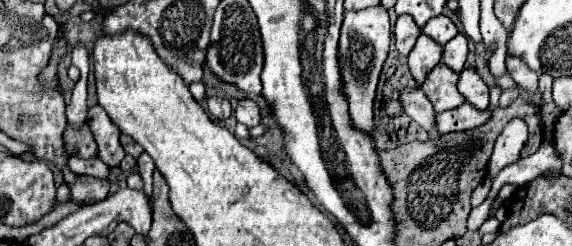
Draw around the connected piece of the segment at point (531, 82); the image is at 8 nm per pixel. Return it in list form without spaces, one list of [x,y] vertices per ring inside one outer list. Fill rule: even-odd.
[[[506,58],[506,68],[514,82],[528,94],[534,96],[538,94],[538,74],[532,72],[520,58]]]

